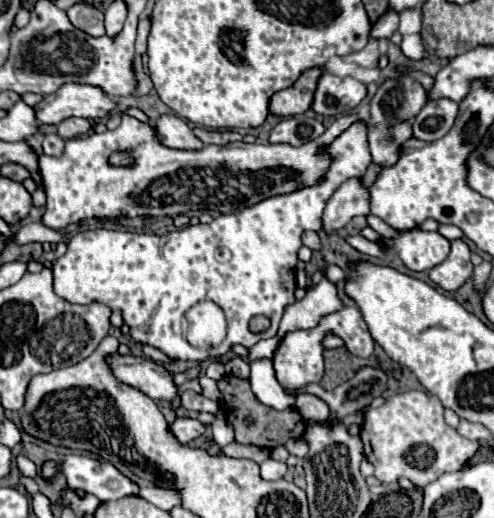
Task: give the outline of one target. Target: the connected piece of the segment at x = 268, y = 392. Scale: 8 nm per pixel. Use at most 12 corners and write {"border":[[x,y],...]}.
{"border":[[272,360],[250,364],[256,398],[276,410],[296,406],[296,396],[284,392]]}

